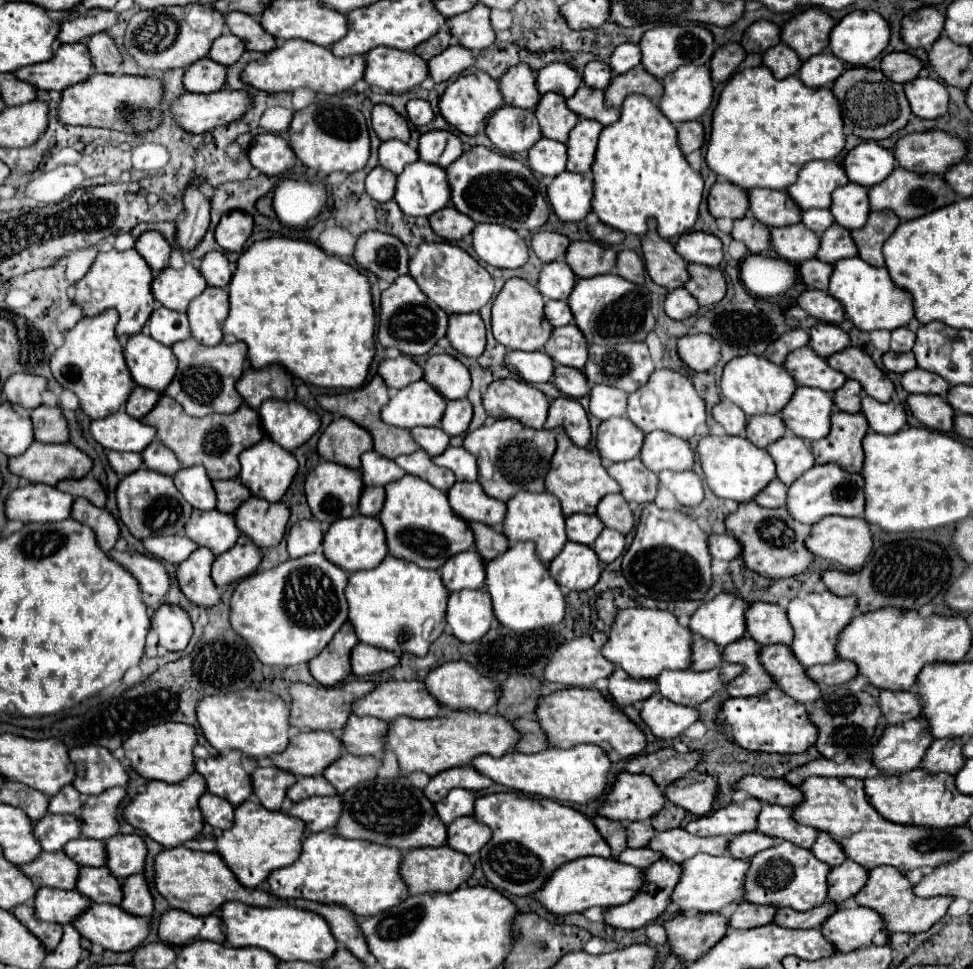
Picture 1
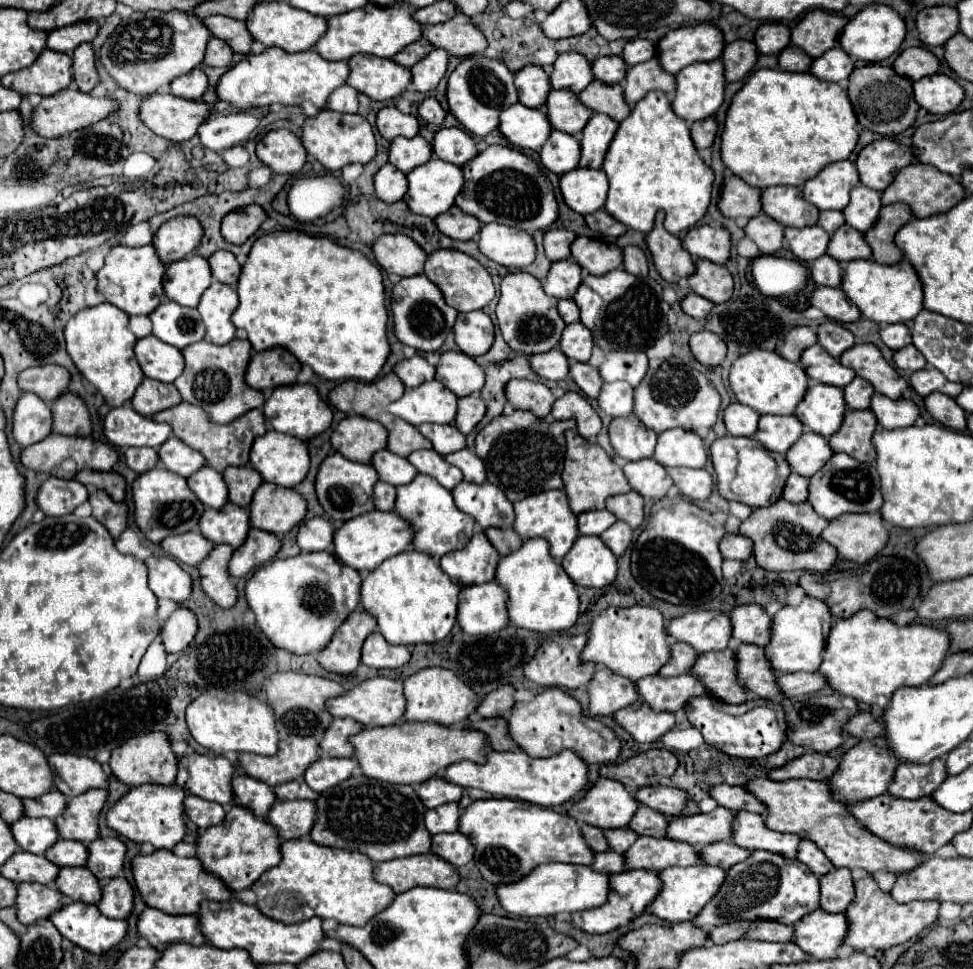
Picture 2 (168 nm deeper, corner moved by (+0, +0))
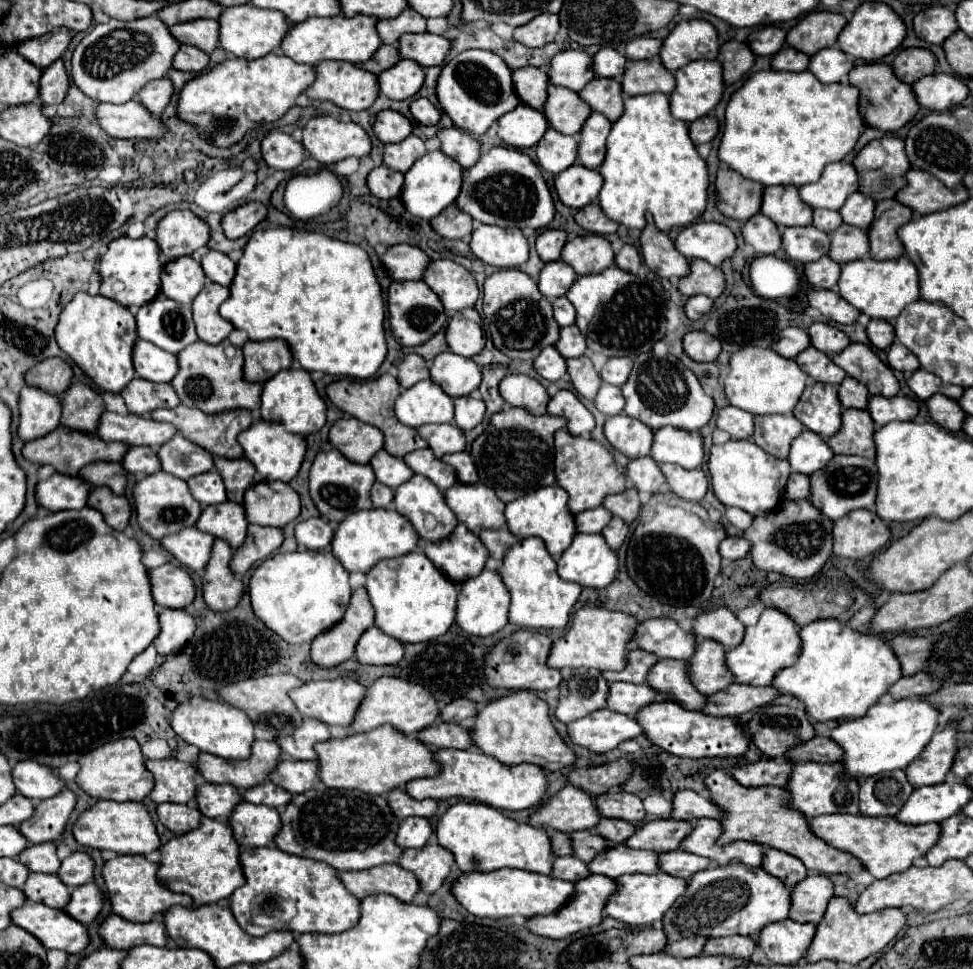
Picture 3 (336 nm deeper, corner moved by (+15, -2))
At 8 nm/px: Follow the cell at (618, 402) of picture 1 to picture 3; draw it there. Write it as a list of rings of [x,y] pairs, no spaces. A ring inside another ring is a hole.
[[[601,384],[599,392],[595,396],[595,408],[609,418],[609,416],[621,414],[623,406],[625,406],[625,400],[621,394],[621,388],[611,386],[611,384]]]

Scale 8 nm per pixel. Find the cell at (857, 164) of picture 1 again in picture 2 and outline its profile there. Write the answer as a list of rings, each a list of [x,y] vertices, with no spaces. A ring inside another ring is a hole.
[[[874,140],[860,150],[856,158],[856,168],[864,186],[884,192],[894,176],[908,164],[914,162],[914,150],[894,140]]]

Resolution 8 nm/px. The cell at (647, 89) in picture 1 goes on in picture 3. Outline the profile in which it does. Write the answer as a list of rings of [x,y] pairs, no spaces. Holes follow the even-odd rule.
[[[637,60],[629,62],[621,80],[625,96],[663,92],[671,94],[675,90],[675,78],[663,68],[661,60]]]

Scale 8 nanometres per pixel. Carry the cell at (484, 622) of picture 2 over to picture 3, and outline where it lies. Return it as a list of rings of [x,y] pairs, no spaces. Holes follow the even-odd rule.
[[[483,570],[479,576],[469,578],[461,584],[461,590],[459,590],[459,596],[457,596],[455,622],[467,634],[491,636],[491,634],[499,632],[507,624],[507,612],[509,612],[509,592],[507,592],[507,588],[501,582],[497,572]]]

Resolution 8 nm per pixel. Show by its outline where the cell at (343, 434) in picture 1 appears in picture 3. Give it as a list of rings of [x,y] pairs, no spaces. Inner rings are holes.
[[[341,418],[329,430],[329,444],[347,460],[355,464],[367,464],[373,454],[383,448],[383,434],[375,426],[357,418]]]

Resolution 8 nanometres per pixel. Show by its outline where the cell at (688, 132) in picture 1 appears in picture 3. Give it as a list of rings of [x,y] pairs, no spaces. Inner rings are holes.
[[[703,116],[695,122],[689,124],[689,138],[693,138],[693,144],[703,144],[703,142],[711,142],[717,134],[717,120]]]

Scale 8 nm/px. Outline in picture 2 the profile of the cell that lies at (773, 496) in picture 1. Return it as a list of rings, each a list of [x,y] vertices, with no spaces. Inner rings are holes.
[[[792,472],[788,478],[788,486],[784,486],[784,500],[788,502],[804,502],[808,498],[808,480],[800,474]]]

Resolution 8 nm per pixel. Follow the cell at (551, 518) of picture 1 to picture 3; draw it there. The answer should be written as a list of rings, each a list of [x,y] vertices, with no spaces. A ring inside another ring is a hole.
[[[557,484],[547,486],[547,488],[539,488],[535,492],[529,492],[527,496],[521,496],[519,500],[509,502],[505,508],[505,518],[507,518],[507,528],[513,536],[517,536],[517,538],[539,536],[545,542],[547,552],[555,560],[561,558],[563,550],[571,544],[573,536],[577,534],[573,514],[567,510],[567,492]]]

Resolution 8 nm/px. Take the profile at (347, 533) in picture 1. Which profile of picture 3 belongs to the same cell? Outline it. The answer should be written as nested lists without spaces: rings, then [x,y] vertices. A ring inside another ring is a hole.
[[[371,508],[357,514],[349,514],[331,540],[331,554],[347,568],[347,572],[369,572],[379,560],[395,558],[411,552],[417,546],[417,532],[411,522],[389,508]]]

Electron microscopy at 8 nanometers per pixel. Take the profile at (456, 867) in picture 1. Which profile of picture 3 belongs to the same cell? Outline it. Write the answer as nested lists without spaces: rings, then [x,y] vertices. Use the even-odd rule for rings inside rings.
[[[381,864],[369,870],[357,872],[339,872],[345,888],[357,898],[365,898],[369,894],[391,894],[403,902],[413,902],[413,896],[419,892],[419,880],[413,872],[405,872],[399,864]]]

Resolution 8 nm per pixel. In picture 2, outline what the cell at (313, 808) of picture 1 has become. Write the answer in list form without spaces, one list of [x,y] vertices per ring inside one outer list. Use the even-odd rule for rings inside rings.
[[[280,800],[272,804],[266,822],[278,830],[280,840],[302,838],[308,836],[308,830],[312,830],[312,822],[316,822],[316,806],[314,802],[304,800]]]

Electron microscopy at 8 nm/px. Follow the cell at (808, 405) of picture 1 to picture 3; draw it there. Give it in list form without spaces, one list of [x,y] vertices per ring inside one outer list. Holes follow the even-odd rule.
[[[821,382],[805,386],[805,392],[793,408],[793,416],[821,438],[833,436],[841,428],[841,402],[837,398],[837,388]]]

